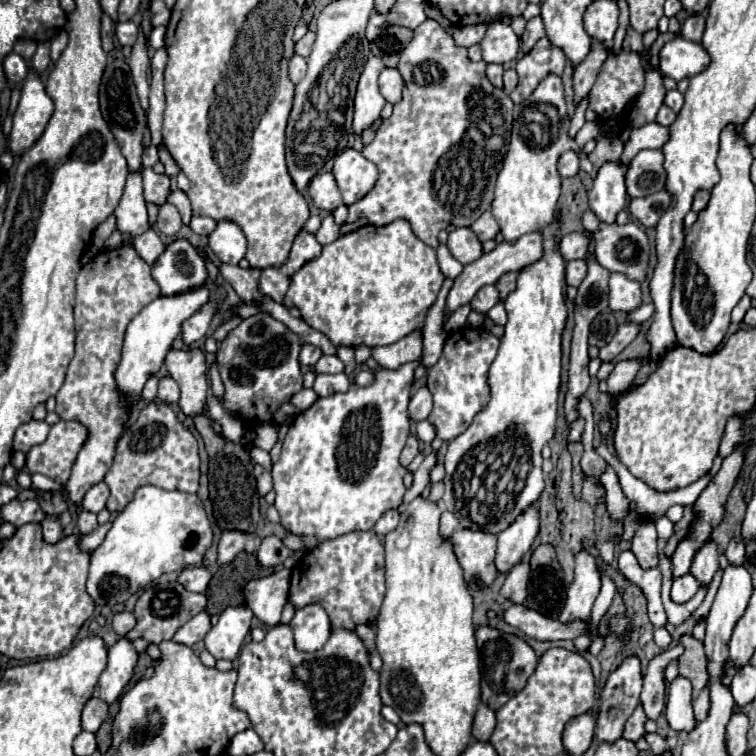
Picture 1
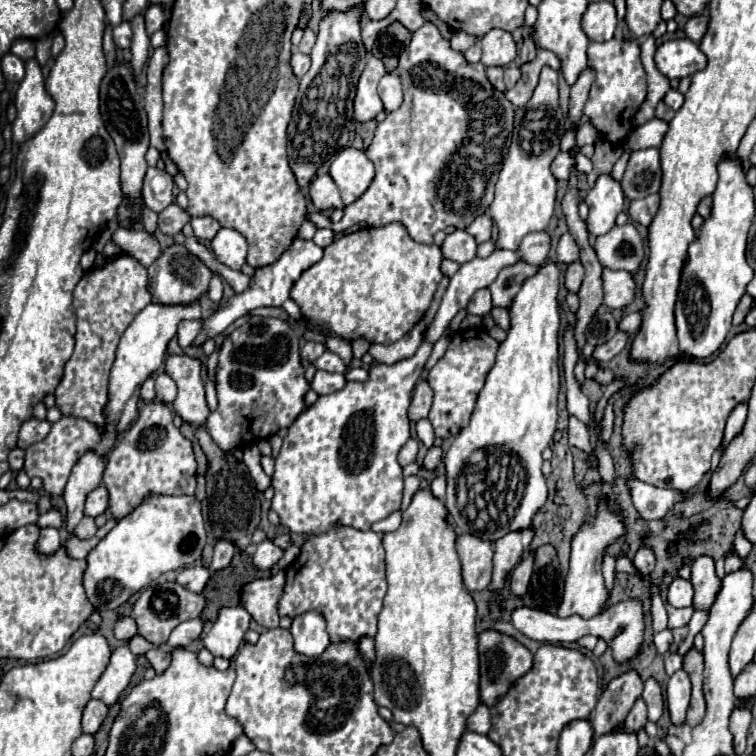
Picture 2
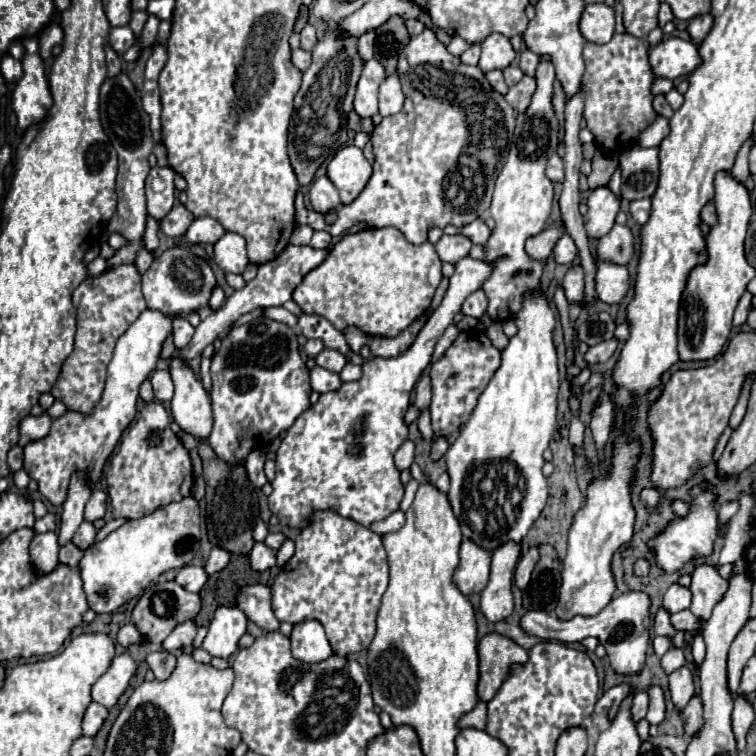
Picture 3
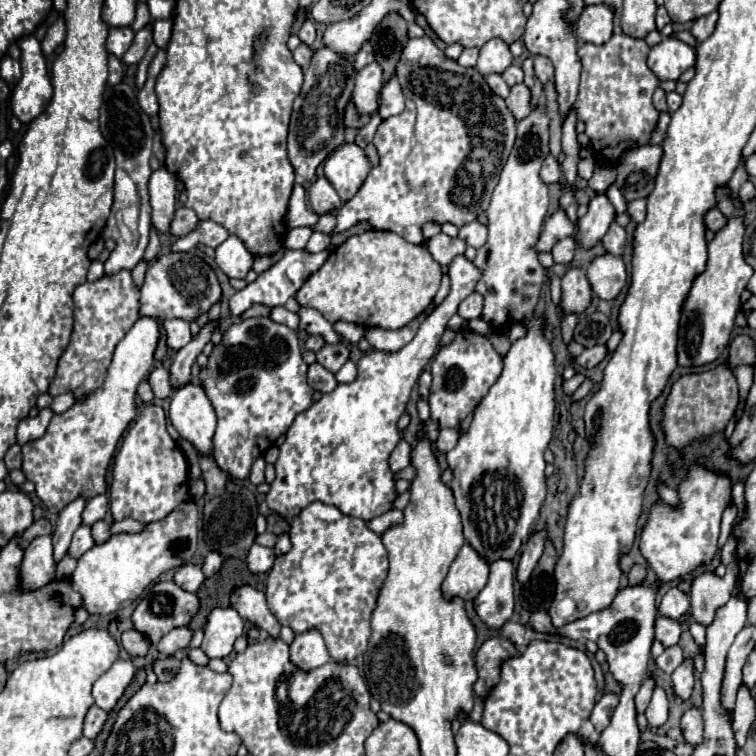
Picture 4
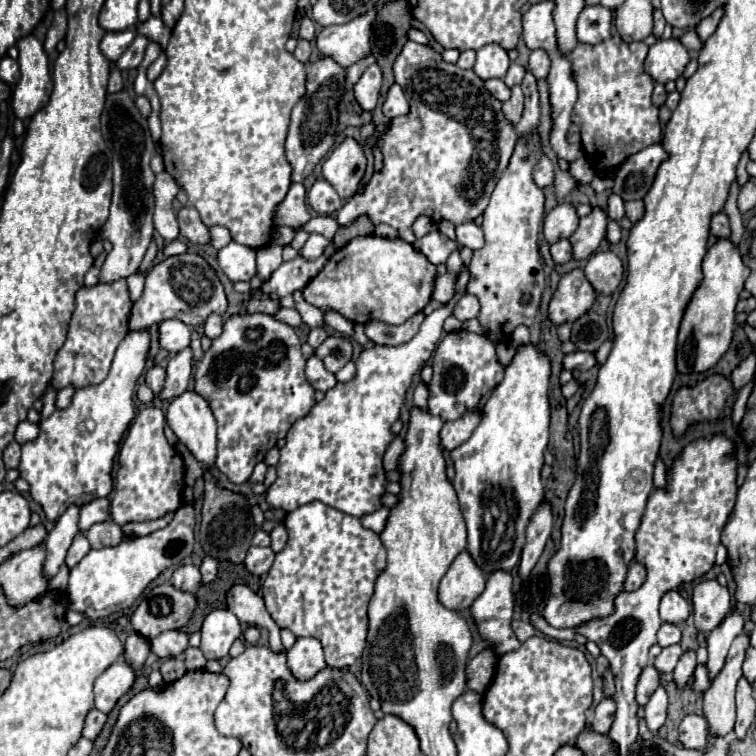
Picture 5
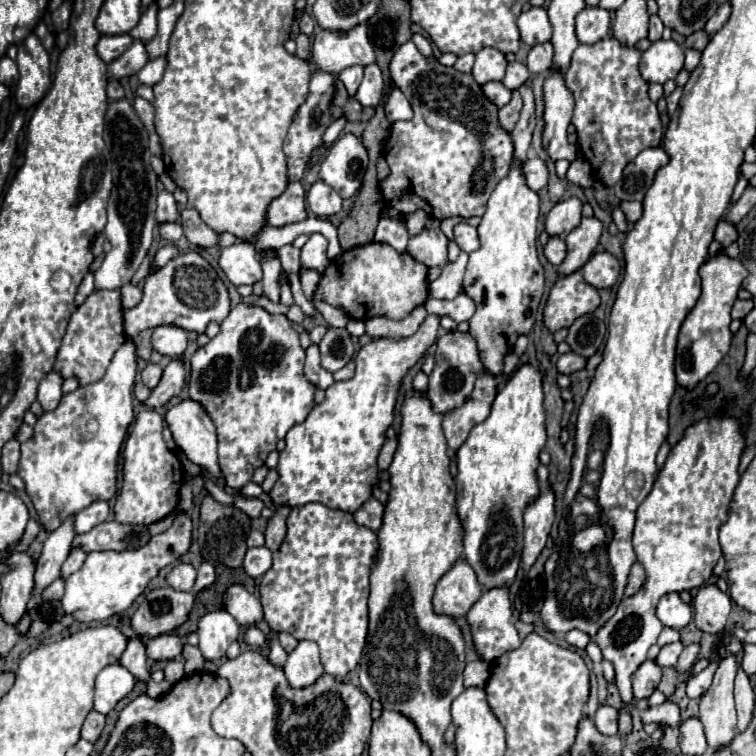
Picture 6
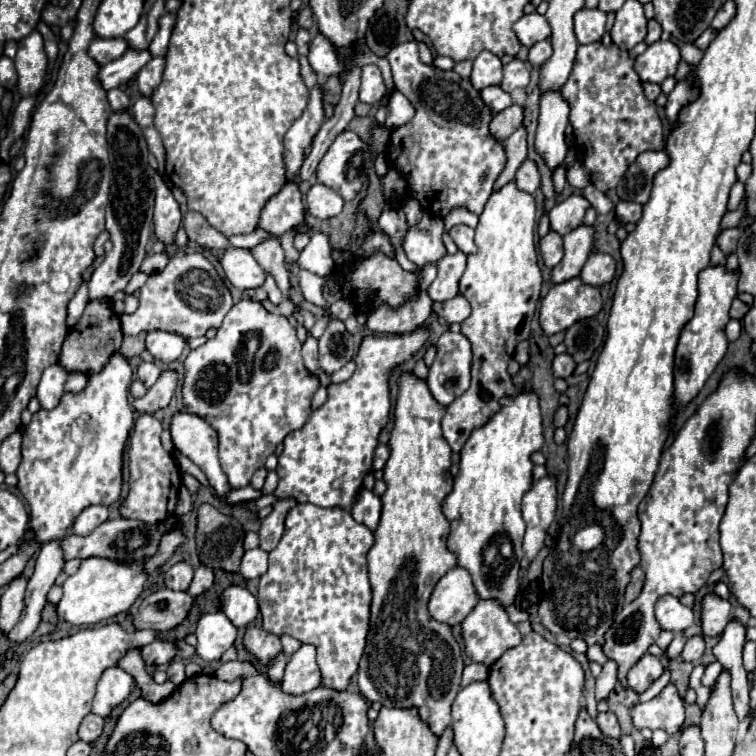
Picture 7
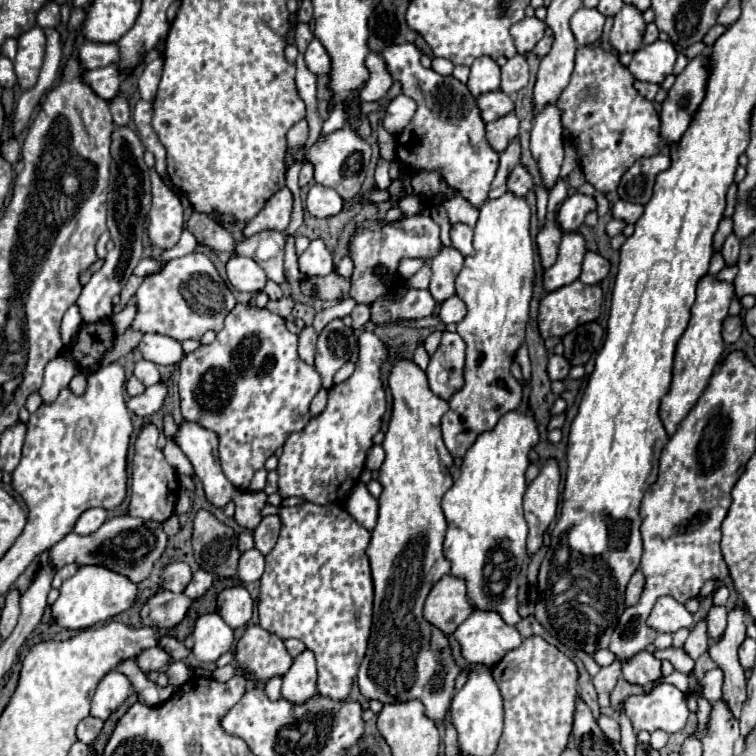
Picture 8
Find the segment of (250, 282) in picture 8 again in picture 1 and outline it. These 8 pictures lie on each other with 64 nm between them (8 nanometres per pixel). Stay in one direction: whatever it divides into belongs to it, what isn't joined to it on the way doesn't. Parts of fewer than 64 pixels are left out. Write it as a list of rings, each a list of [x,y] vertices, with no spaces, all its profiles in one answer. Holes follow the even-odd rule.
[[[222,220],[210,234],[208,246],[220,262],[238,264],[246,254],[246,236],[234,222]]]

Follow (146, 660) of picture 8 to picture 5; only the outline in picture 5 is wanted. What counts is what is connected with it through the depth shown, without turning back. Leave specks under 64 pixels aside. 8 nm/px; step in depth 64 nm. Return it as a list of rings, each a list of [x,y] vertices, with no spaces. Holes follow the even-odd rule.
[[[180,630],[162,632],[160,636],[156,636],[156,640],[150,640],[150,650],[158,658],[178,656],[178,654],[182,654],[186,650],[186,646],[188,646],[188,634],[180,632]]]

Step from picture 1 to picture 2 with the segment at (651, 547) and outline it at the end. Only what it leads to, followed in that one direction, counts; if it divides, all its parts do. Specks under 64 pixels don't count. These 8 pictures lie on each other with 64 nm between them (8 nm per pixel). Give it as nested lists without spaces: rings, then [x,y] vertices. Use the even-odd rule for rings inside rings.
[[[640,548],[638,550],[638,554],[636,554],[636,558],[634,558],[634,566],[636,566],[636,570],[640,572],[640,574],[650,574],[652,570],[654,570],[654,552],[650,550],[650,548]]]

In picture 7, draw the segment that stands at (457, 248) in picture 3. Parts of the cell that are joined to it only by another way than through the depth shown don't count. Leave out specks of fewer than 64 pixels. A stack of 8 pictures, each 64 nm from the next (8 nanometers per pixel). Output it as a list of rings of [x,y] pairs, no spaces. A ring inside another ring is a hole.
[[[422,216],[418,224],[408,226],[402,240],[402,248],[406,256],[418,266],[438,262],[446,254],[442,242],[442,230],[444,230],[444,222],[438,216]]]

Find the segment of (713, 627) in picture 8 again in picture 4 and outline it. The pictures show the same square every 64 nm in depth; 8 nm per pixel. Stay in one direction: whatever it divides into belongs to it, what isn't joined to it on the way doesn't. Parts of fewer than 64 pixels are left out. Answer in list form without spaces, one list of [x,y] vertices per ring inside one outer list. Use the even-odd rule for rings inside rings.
[[[735,560],[726,566],[724,577],[718,578],[712,572],[704,572],[694,578],[690,590],[690,614],[698,624],[712,624],[716,610],[730,600],[738,574],[738,562]]]

